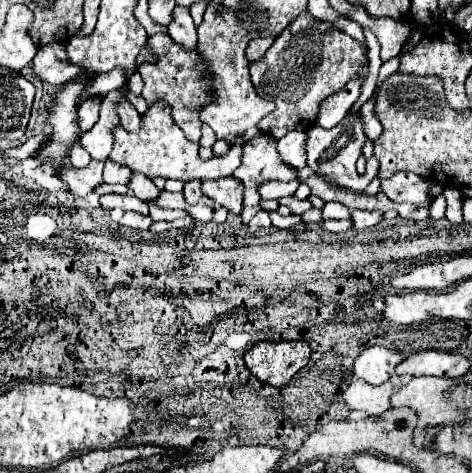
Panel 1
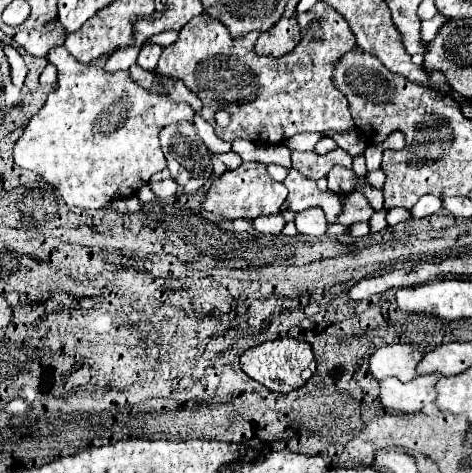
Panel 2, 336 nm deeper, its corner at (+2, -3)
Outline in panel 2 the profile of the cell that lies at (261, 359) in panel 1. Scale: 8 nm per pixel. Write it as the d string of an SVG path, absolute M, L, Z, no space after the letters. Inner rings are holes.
M279 338L279 340L263 342L255 348L245 350L243 356L241 356L241 368L249 378L257 380L265 388L269 388L273 392L287 394L287 392L303 386L313 376L315 360L313 360L311 344L299 342L295 338Z

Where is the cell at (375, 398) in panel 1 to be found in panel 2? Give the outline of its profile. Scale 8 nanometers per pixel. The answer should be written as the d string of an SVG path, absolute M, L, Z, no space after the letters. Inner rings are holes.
M441 374L417 376L411 382L399 382L397 378L385 378L379 382L379 402L397 412L419 412L425 404L435 402L435 382Z

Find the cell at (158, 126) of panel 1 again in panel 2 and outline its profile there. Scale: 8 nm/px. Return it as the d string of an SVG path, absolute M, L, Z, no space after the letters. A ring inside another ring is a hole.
M57 46L57 48L51 48L49 54L45 56L47 62L51 62L57 72L59 72L59 82L57 82L57 90L53 94L47 96L47 100L41 110L34 115L25 128L23 128L23 134L15 140L13 144L13 160L17 166L25 168L25 170L31 170L31 174L51 174L53 178L53 186L61 192L61 198L65 200L67 206L77 206L77 208L105 208L105 206L111 206L113 200L117 198L125 198L125 196L131 196L135 194L143 184L149 182L149 178L155 174L155 172L161 172L167 168L167 160L165 160L165 154L161 150L161 142L159 142L159 132L167 126L167 124L177 124L177 122L193 122L195 118L195 110L189 106L189 104L173 104L167 96L157 96L157 94L149 94L145 90L141 90L137 84L133 84L133 80L129 80L129 72L115 72L115 74L107 74L103 68L99 66L91 66L91 64L81 64L77 62L63 46Z

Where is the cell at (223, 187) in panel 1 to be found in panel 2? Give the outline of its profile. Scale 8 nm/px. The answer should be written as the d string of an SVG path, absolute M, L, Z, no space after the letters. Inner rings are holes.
M243 162L237 170L227 170L223 176L219 176L205 200L203 208L209 212L219 212L223 218L247 218L253 220L257 216L280 213L280 207L285 201L285 186L281 182L271 180L267 174L267 166L261 162Z

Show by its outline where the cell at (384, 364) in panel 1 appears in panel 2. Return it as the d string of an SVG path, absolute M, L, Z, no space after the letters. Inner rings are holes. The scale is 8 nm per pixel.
M389 344L375 350L369 358L369 372L373 378L383 380L387 376L395 376L401 382L409 382L415 378L415 366L423 358L421 352L387 352L391 348L403 348L407 344Z

